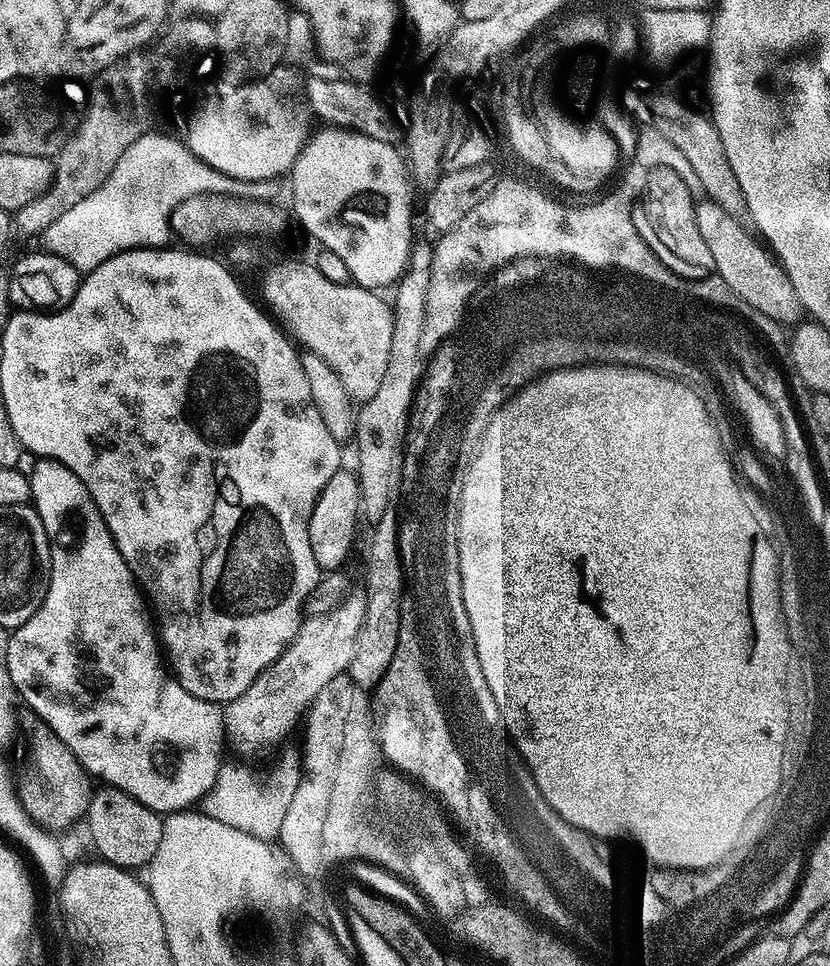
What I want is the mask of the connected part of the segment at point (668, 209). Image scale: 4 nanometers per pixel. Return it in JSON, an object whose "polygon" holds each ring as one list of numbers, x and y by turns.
{"polygon":[[652,170,647,173,648,187,642,192,642,198,650,198,650,206,638,206,654,220,660,220,662,230,668,232,670,240,674,240,674,250,678,252,678,268,680,277,687,282,704,282,715,273,714,257,702,238,701,231,695,221,697,201,692,200,692,192,688,189,689,181,678,173,667,170]]}

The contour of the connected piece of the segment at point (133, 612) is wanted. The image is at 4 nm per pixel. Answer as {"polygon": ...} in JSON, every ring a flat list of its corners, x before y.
{"polygon":[[40,458,35,463,36,465,30,468,28,478,32,491,30,503,36,509,38,518,42,518,42,526,46,530,52,559,52,580,56,583,58,580,68,580,68,584,53,583,49,587,40,609,21,628,15,629,8,637,6,662,10,666,10,678,14,682,19,699,32,711,38,713,46,722,46,726,50,726,50,730,54,730,54,734,58,734,58,738,62,738,62,742,66,742,66,746,70,746,74,758,78,758,78,762,87,770,89,776,97,781,104,780,100,782,107,787,122,790,133,796,138,802,142,802,142,806,161,814,191,809,193,806,199,805,206,793,216,784,216,775,222,763,220,755,224,752,224,740,226,741,224,709,210,700,194,698,194,694,187,692,166,667,166,660,162,655,162,644,158,639,158,632,154,627,154,616,146,603,145,593,138,587,138,581,132,575,130,566,122,558,122,554,98,510,94,498,90,498,82,478,78,478,78,474,74,474,74,470,62,466,62,462,57,460]]}

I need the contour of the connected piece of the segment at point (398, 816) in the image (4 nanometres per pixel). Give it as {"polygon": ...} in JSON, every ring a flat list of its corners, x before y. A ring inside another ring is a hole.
{"polygon":[[310,706,306,720,304,752,302,762,300,761,302,769,294,786,294,798,277,836,289,863,301,877,308,878,322,877,333,864,353,861,367,861,402,878,407,877,411,871,409,851,401,850,397,840,393,838,396,828,407,822,409,829,414,830,419,822,437,820,441,816,439,811,426,802,420,794,421,789,409,777,389,770,387,765,378,768,378,763,384,760,378,738,368,740,368,736,352,738,342,734,340,750,340,734,332,734,332,718,318,718,318,706]]}

